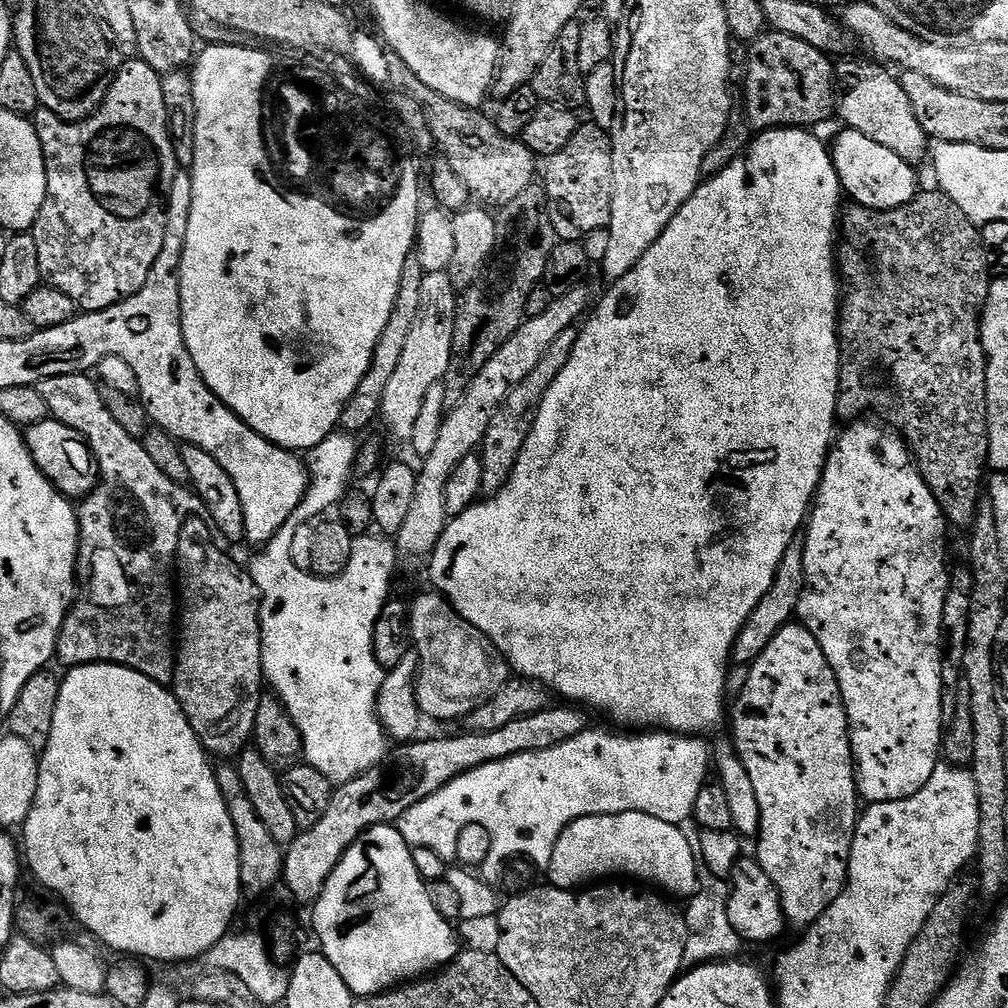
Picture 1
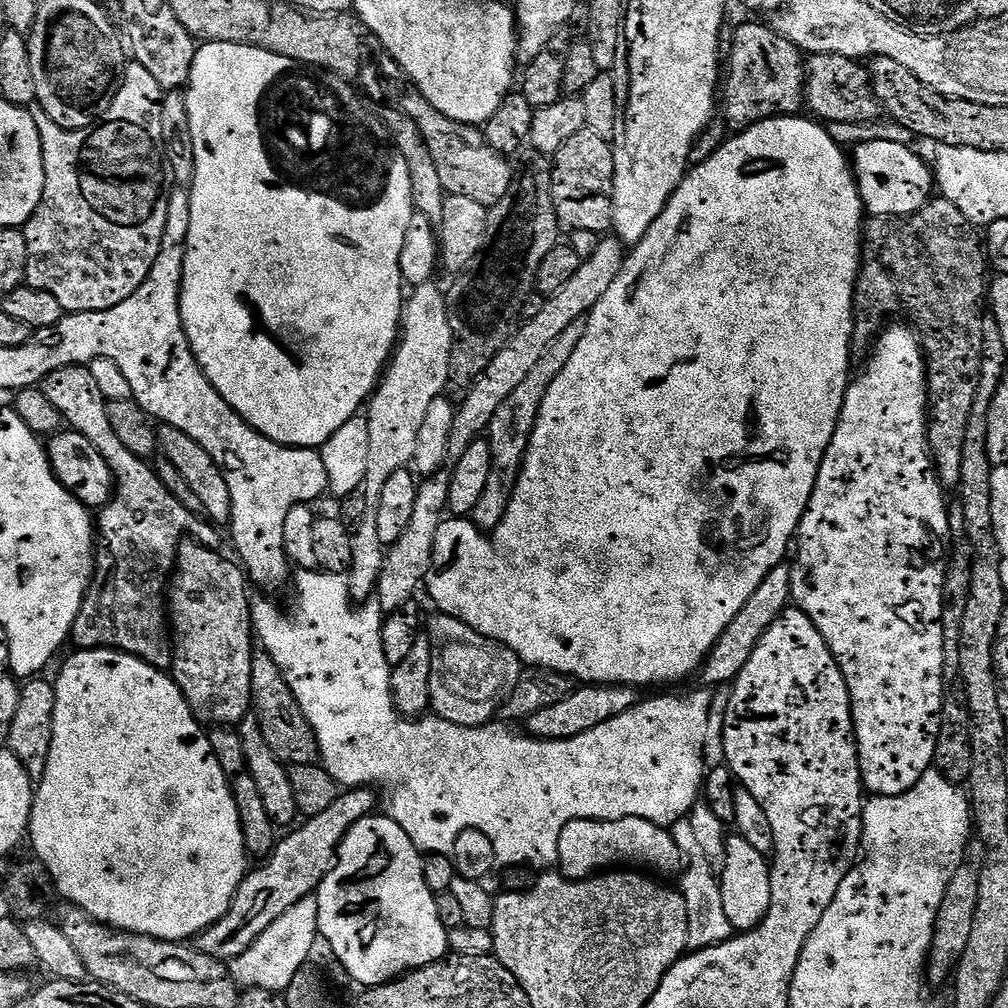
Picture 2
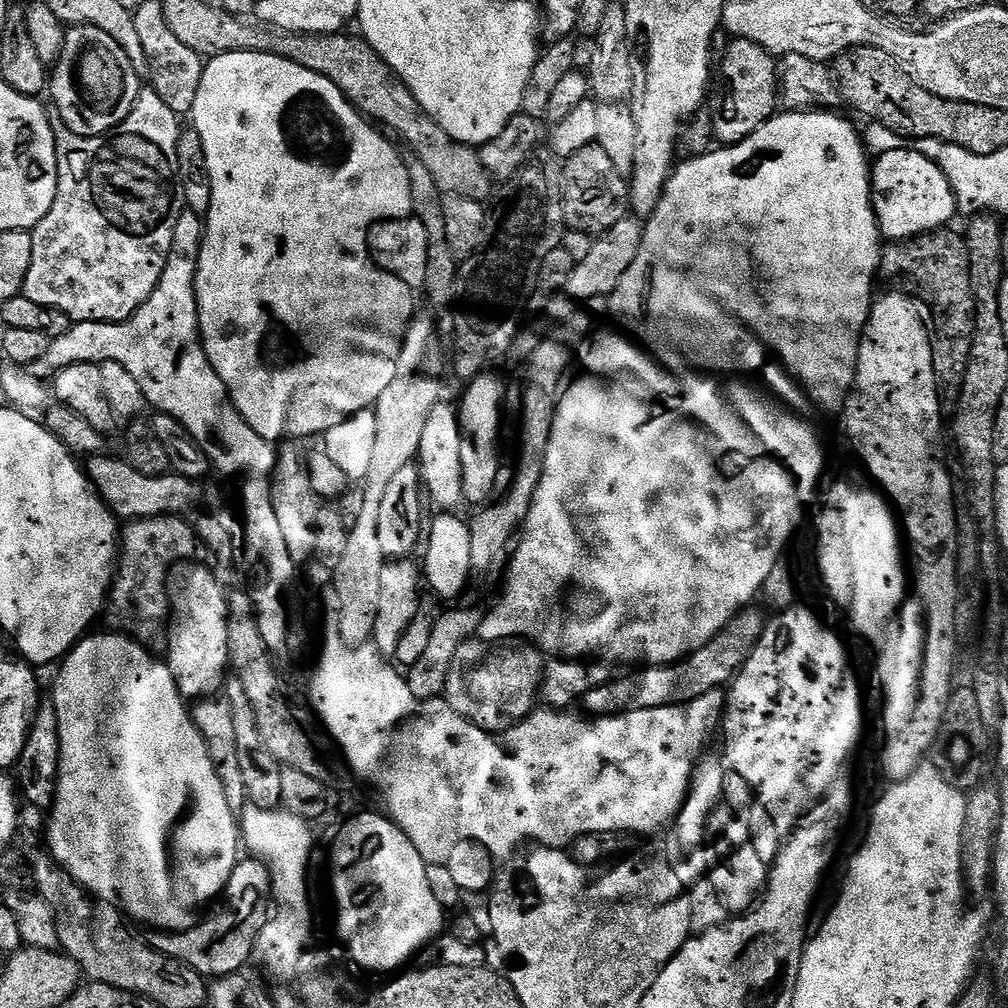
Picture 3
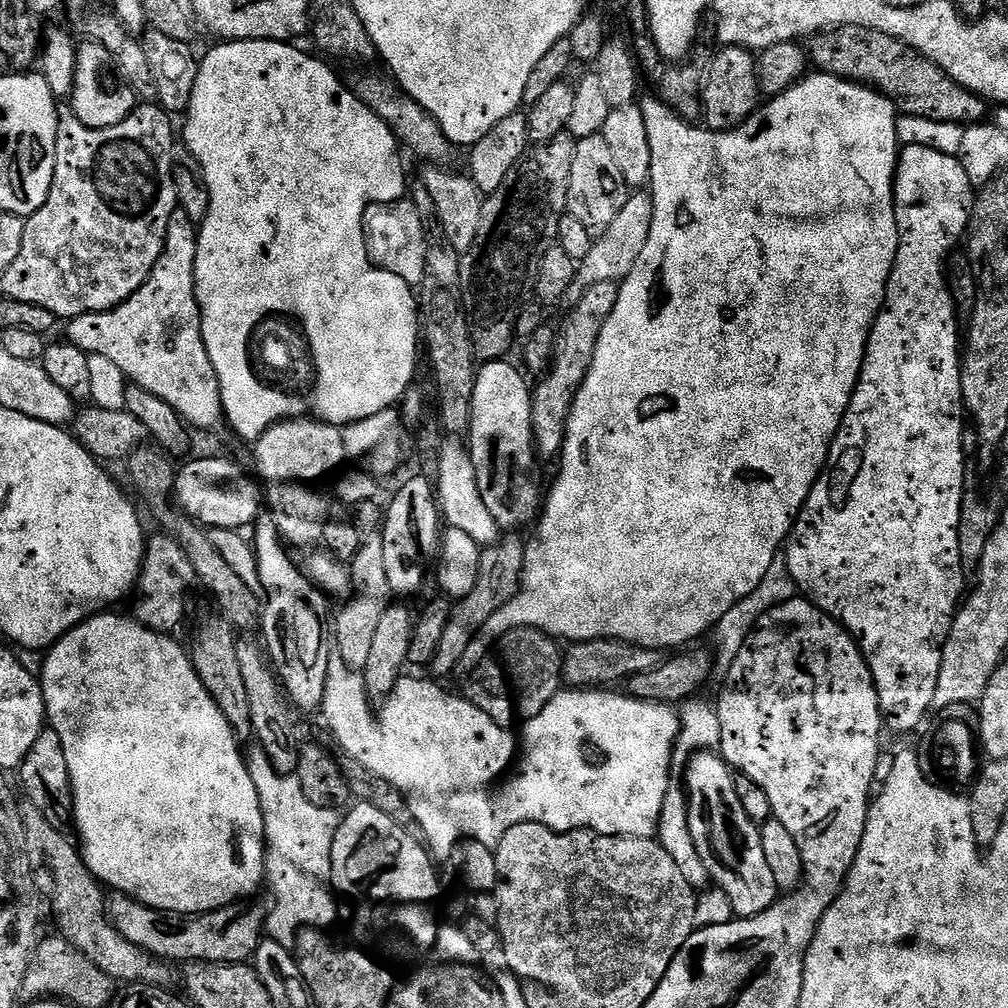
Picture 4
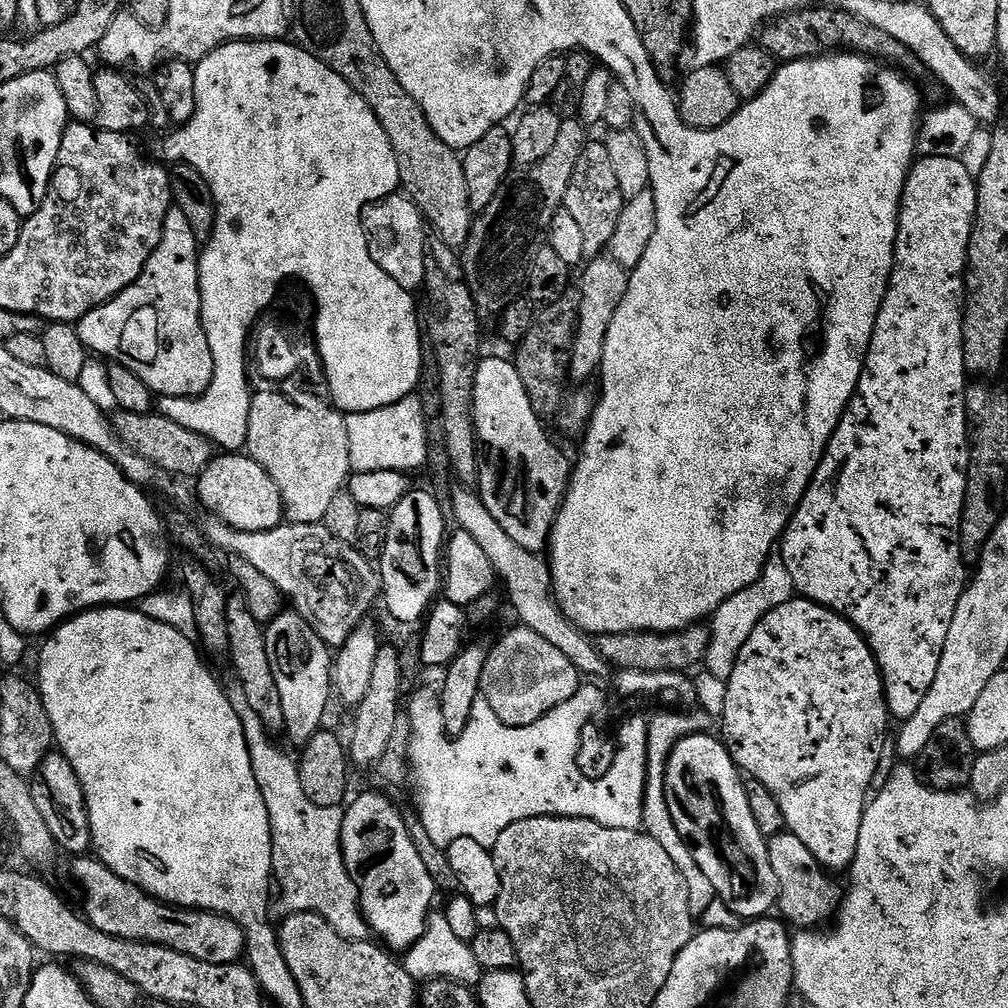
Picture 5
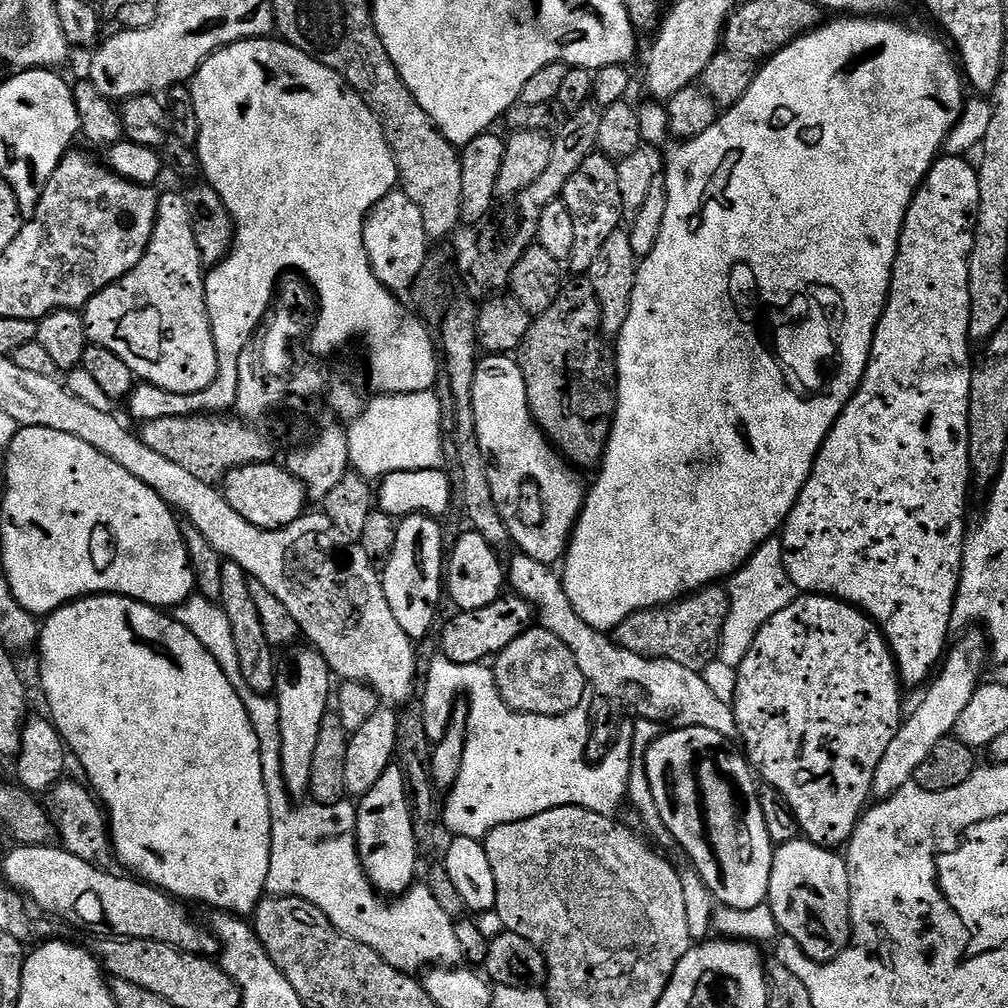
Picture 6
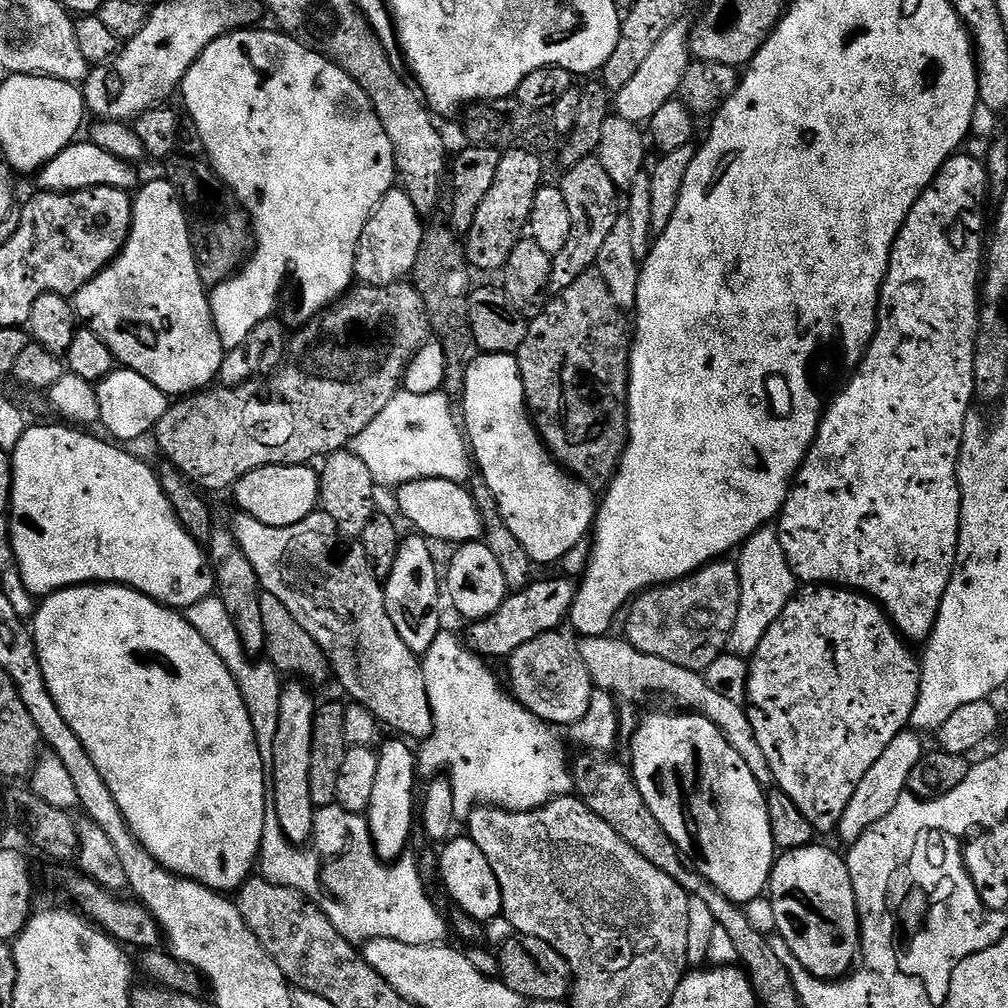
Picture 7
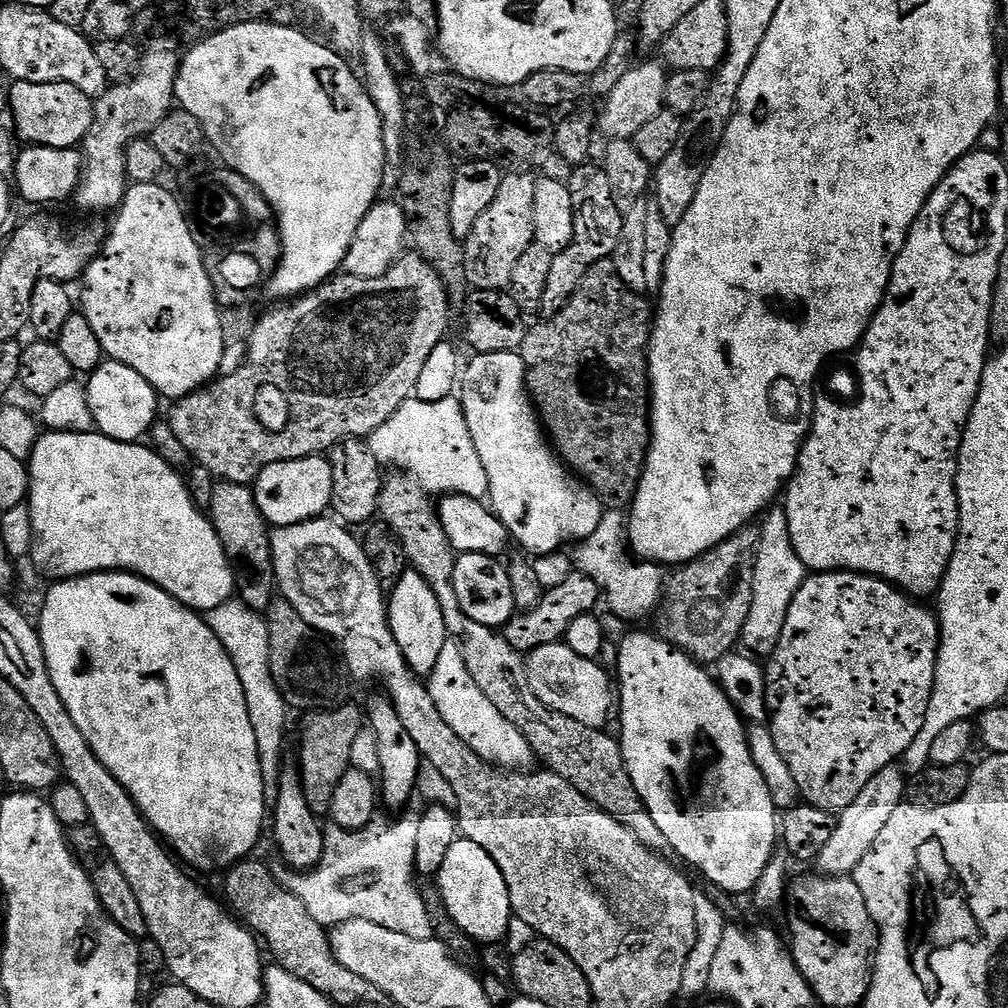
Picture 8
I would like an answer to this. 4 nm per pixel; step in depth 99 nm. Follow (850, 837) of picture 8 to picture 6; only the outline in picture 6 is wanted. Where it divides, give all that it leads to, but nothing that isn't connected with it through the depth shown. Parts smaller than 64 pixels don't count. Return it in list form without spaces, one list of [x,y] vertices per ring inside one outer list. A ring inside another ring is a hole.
[[[968,630],[961,636],[964,637],[947,649],[939,665],[938,675],[923,693],[919,709],[901,723],[900,729],[894,734],[894,742],[890,742],[886,754],[882,754],[882,762],[878,762],[878,770],[874,770],[872,779],[873,797],[893,796],[898,789],[910,783],[918,766],[922,766],[922,762],[930,758],[930,750],[934,750],[938,742],[949,739],[955,733],[962,710],[966,710],[970,698],[974,698],[982,683],[980,675],[984,672],[984,663],[989,663],[990,660],[990,645],[983,631]]]

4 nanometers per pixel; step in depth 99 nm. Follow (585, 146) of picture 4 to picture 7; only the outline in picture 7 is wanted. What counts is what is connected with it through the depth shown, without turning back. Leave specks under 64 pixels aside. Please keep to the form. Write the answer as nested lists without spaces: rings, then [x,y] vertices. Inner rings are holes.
[[[587,156],[573,168],[563,173],[564,181],[559,181],[559,188],[566,198],[566,206],[570,209],[570,242],[566,242],[566,250],[552,257],[552,273],[550,288],[553,293],[560,293],[573,285],[588,268],[593,267],[598,258],[598,250],[602,250],[610,230],[614,230],[614,222],[622,215],[622,196],[610,182],[610,174],[602,167],[602,162],[596,156]]]

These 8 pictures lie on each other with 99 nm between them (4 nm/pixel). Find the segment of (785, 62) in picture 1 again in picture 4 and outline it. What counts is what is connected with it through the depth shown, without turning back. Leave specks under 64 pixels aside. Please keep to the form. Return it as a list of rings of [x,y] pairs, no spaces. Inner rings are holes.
[[[723,47],[707,65],[707,79],[703,83],[703,113],[702,120],[713,133],[730,132],[744,124],[761,107],[762,97],[756,81],[756,56],[749,49]]]

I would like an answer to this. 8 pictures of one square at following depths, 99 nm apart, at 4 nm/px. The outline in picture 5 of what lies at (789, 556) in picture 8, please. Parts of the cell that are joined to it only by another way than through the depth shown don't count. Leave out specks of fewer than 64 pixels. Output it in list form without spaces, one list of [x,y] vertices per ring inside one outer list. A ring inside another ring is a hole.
[[[774,554],[768,559],[767,566],[762,570],[762,574],[746,590],[738,590],[734,598],[726,598],[722,606],[712,613],[710,617],[710,646],[704,655],[703,667],[715,678],[727,681],[730,674],[734,674],[734,666],[738,662],[738,654],[742,646],[754,634],[758,622],[770,614],[778,606],[790,602],[797,595],[794,578],[790,578],[790,570],[786,570],[784,558],[779,554]]]

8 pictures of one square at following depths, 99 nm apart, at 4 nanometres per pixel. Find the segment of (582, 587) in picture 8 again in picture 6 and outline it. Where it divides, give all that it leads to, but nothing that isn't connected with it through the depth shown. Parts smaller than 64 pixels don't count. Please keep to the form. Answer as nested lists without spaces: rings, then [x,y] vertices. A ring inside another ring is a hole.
[[[515,594],[508,596],[497,595],[490,606],[482,606],[478,610],[469,612],[460,610],[456,617],[444,628],[444,633],[440,636],[439,651],[450,662],[460,664],[484,664],[489,658],[499,656],[514,638],[518,638],[534,624],[534,609],[531,604]]]

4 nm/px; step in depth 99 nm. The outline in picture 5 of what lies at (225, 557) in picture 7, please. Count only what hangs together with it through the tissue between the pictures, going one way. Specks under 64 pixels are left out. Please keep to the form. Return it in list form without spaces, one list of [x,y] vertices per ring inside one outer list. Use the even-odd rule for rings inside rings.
[[[229,595],[228,609],[226,610],[229,642],[228,654],[231,654],[232,660],[240,677],[249,678],[246,686],[245,703],[247,703],[256,714],[263,720],[268,732],[280,734],[284,732],[285,716],[282,714],[282,698],[278,691],[278,684],[274,680],[273,667],[270,666],[270,656],[266,650],[266,638],[264,634],[265,627],[258,622],[248,609],[248,601],[243,595]]]

